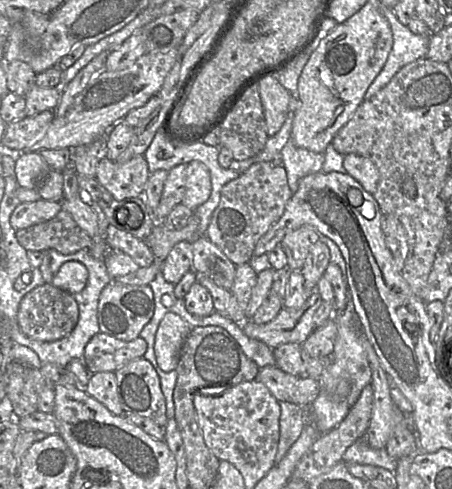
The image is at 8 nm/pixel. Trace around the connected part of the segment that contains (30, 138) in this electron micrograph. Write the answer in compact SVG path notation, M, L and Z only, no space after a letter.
M48 110L7 124L1 145L15 150L31 146L44 136L53 118L54 111Z

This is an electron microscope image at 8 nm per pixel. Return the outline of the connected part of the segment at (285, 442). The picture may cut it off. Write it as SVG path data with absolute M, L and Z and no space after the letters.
M280 402L280 436L276 464L286 456L292 445L302 434L309 421L309 415L306 413L307 408L289 402Z

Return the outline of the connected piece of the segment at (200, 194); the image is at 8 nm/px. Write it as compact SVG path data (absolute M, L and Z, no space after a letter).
M199 161L187 164L185 194L181 204L195 210L205 203L211 194L211 178L208 168Z

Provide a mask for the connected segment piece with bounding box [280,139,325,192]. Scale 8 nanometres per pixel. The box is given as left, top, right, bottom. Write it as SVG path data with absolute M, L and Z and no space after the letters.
M289 139L280 152L280 159L287 173L288 184L295 192L301 178L322 171L325 157L324 153L300 148Z

